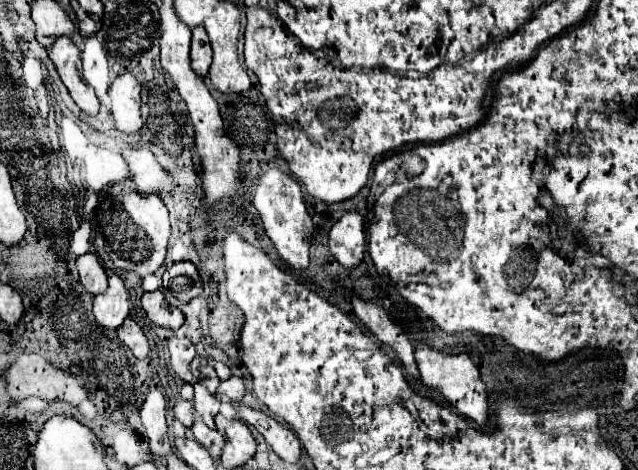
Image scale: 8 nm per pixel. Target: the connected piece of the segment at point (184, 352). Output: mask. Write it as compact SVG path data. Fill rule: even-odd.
M172 336L172 338L168 340L168 350L170 350L170 362L172 362L174 372L176 372L184 382L196 382L196 378L192 376L192 372L190 372L190 368L188 368L190 360L196 356L194 344L192 344L188 338Z

